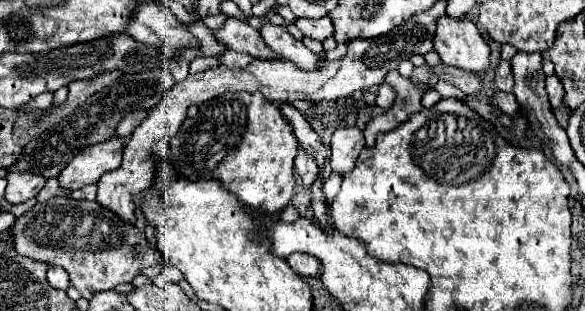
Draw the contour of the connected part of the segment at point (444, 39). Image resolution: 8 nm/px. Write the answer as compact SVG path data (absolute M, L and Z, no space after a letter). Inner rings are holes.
M440 18L436 28L436 44L442 62L468 72L486 72L490 66L490 48L480 30L472 22Z

